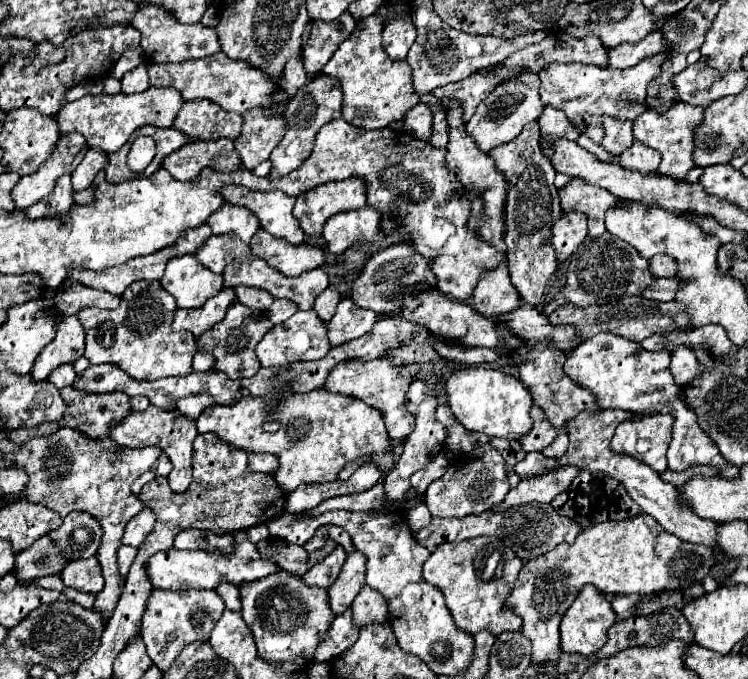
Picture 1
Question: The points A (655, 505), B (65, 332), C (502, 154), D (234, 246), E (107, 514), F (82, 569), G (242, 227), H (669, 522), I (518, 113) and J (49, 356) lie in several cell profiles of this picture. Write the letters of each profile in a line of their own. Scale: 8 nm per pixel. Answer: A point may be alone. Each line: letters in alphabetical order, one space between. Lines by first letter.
A H
B J
C
D
E
F
G
I

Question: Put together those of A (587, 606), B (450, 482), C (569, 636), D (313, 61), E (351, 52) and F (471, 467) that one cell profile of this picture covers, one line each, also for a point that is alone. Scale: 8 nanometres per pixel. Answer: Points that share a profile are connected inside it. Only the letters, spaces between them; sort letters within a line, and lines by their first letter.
A C
B F
D
E

